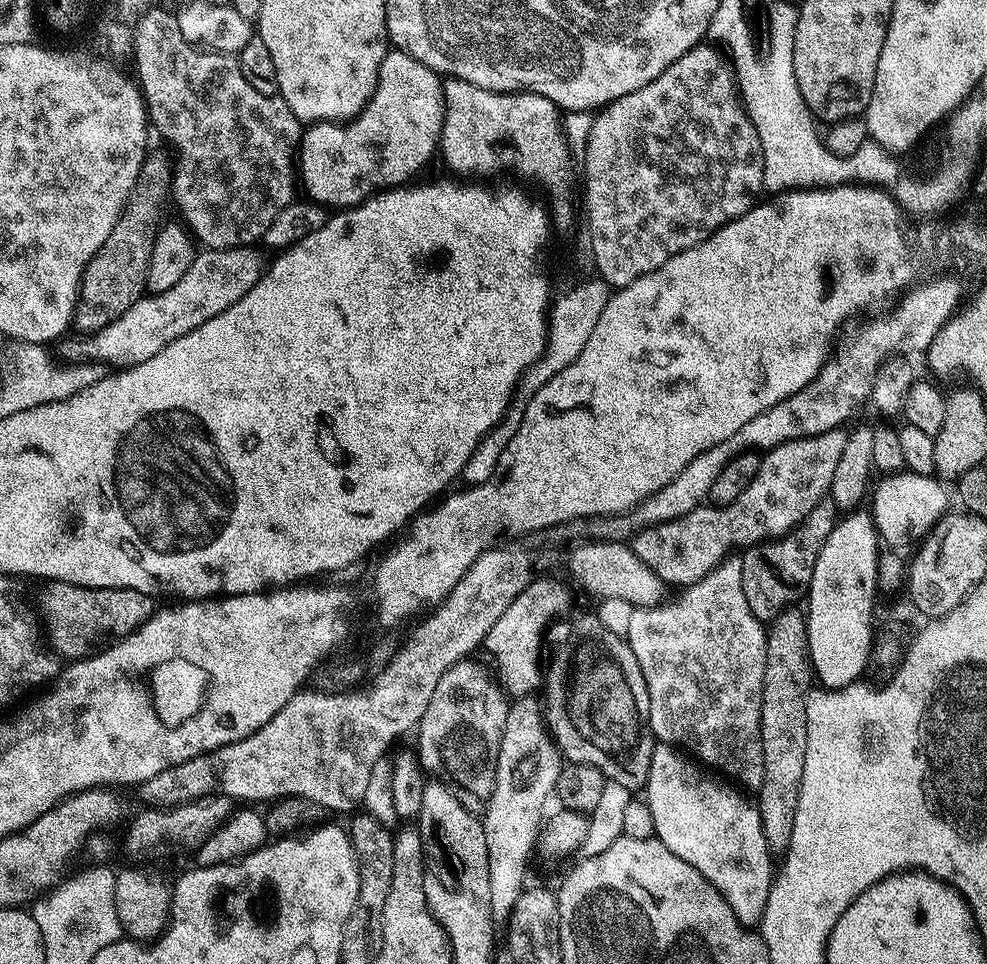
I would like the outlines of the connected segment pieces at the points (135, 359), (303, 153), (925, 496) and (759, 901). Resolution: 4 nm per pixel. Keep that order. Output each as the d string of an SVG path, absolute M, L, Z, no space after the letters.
M248 248L201 249L181 281L168 291L146 294L110 326L94 333L61 339L58 352L67 363L102 363L112 368L132 367L160 353L170 342L202 326L210 318L238 302L252 289L263 273L263 263Z
M389 50L382 58L376 89L357 116L347 122L312 122L303 129L298 145L299 187L304 187L311 203L328 210L343 210L355 208L385 186L407 185L437 151L443 121L444 87L438 73L408 52Z
M908 472L901 476L885 477L880 483L882 484L877 488L874 494L872 505L870 505L870 511L876 524L877 535L880 537L881 541L891 549L904 550L904 547L906 546L911 545L910 547L913 547L914 545L917 545L932 531L932 528L937 524L941 517L949 511L949 491L947 494L944 488L946 486L933 475L915 476Z
M657 743L653 747L646 799L650 806L650 814L654 814L655 839L674 850L674 854L678 854L682 862L690 862L690 866L697 868L724 895L726 902L730 902L730 910L734 910L740 921L749 926L756 926L764 916L774 875L774 856L768 850L766 834L762 834L760 810L753 801L751 804L743 796L745 793L739 787L715 775L712 777L707 774L712 775L693 763L683 751L677 750L673 745Z

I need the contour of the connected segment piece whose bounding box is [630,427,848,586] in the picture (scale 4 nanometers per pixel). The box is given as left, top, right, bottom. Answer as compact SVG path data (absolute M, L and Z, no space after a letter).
M838 427L826 430L826 434L798 438L777 448L767 449L763 453L754 482L746 486L746 491L738 499L729 504L715 505L708 502L677 520L665 524L649 524L631 537L632 552L665 585L687 586L710 574L733 550L747 550L753 544L762 544L785 536L797 524L803 524L806 514L810 514L810 510L814 510L814 506L818 506L818 502L831 493L834 470L842 459L842 449L846 446L847 437L848 432L843 427Z

